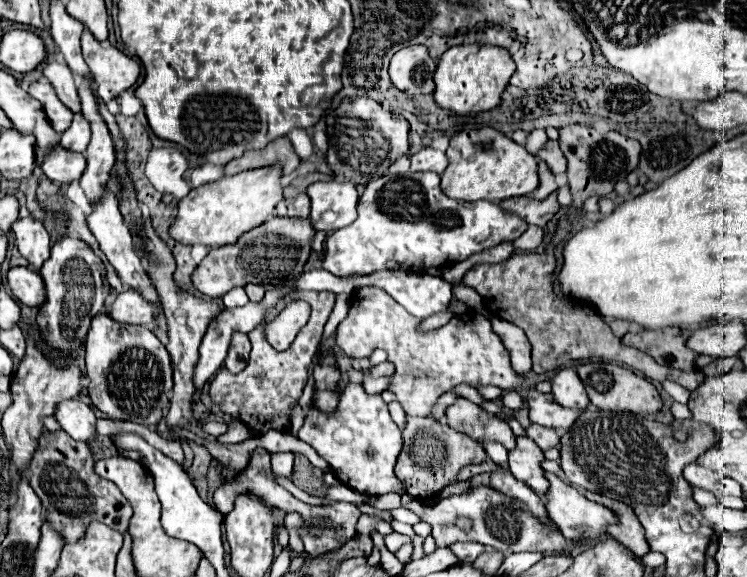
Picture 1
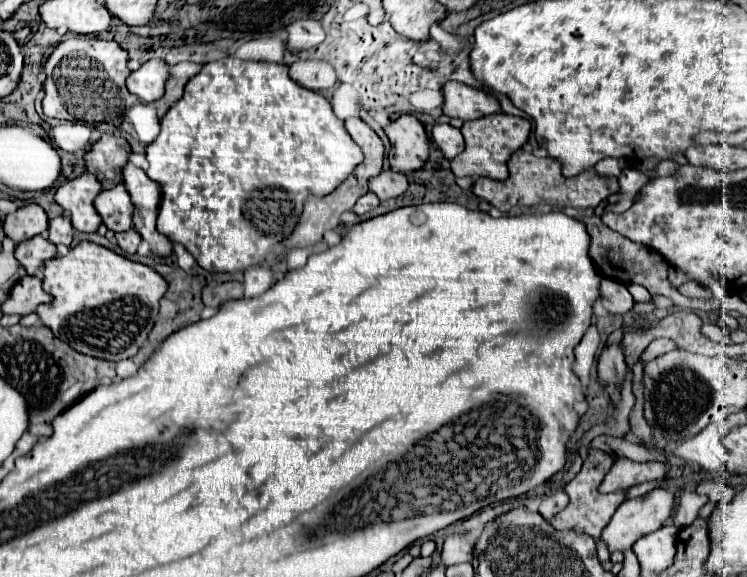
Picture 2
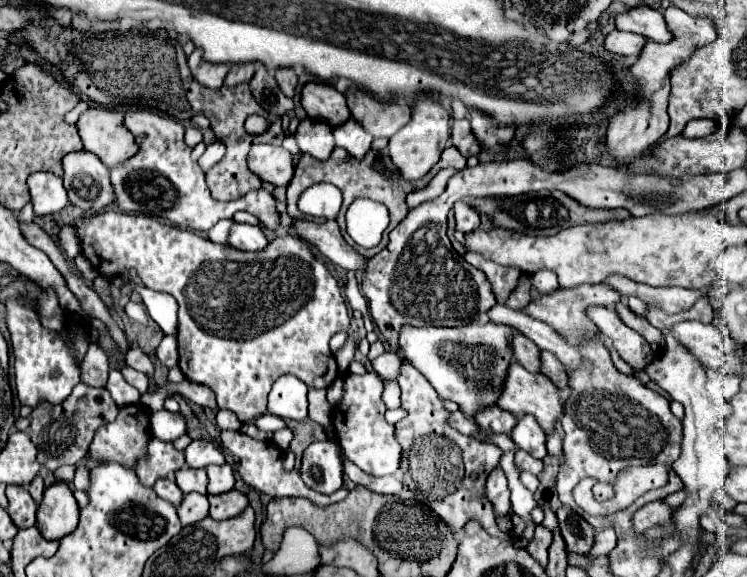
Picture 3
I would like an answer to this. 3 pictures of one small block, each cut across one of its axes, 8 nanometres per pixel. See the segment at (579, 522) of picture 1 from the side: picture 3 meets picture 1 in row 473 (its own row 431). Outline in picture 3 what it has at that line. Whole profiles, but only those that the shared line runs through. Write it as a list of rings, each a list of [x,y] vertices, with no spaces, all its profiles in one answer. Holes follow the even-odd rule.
[[[516,360],[510,362],[508,372],[506,372],[506,380],[502,384],[502,394],[498,396],[496,404],[512,414],[532,414],[536,418],[536,422],[544,428],[544,432],[552,432],[554,428],[554,420],[562,414],[562,402],[556,394],[554,384],[544,376],[544,374],[530,374],[528,370],[522,368],[522,364],[518,364]]]

